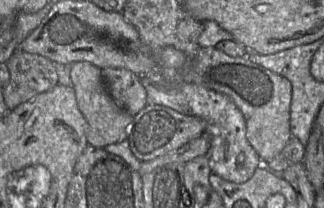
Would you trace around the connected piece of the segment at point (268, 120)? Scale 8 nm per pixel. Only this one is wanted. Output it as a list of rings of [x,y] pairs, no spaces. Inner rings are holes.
[[[201,47],[193,59],[186,59],[184,65],[184,82],[202,84],[209,89],[227,95],[234,101],[245,117],[247,140],[258,153],[264,164],[276,157],[291,138],[291,82],[285,77],[253,63],[248,59],[247,54],[242,57],[231,57],[215,47]]]

